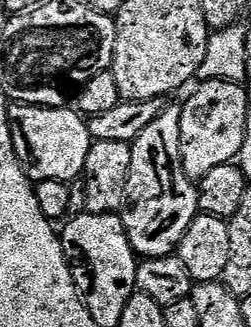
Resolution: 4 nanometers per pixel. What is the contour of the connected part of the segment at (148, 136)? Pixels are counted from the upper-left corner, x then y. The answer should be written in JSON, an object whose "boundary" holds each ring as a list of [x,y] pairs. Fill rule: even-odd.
{"boundary":[[[164,105],[157,120],[153,120],[153,124],[149,124],[149,128],[145,128],[145,132],[141,132],[141,136],[137,136],[137,140],[131,143],[129,176],[121,217],[129,244],[143,260],[174,255],[179,249],[179,241],[191,225],[192,218],[200,213],[199,187],[192,178],[185,176],[185,168],[181,164],[180,122],[180,107]]]}

